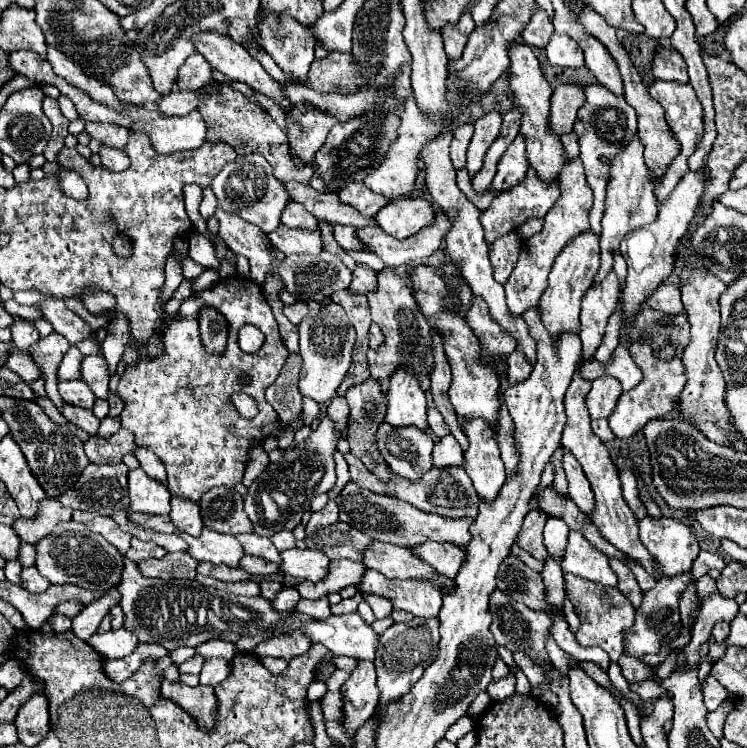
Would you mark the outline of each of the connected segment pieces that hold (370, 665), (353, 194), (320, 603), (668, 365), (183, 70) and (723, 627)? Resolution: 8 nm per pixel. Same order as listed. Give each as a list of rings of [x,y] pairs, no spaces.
[[[360,660],[350,678],[342,686],[344,696],[344,728],[356,732],[368,718],[372,718],[378,706],[378,686],[374,662]]]
[[[362,182],[356,184],[346,184],[340,192],[338,198],[342,204],[348,204],[352,208],[356,208],[362,216],[376,216],[376,212],[386,206],[382,196],[376,196],[374,192],[368,192],[368,188],[364,188]]]
[[[300,598],[292,612],[294,614],[304,614],[304,616],[310,616],[310,618],[316,618],[316,620],[324,620],[330,614],[330,604],[328,604],[326,598],[318,598],[318,600]]]
[[[642,338],[640,344],[638,342],[630,344],[628,350],[630,350],[630,356],[632,356],[634,364],[642,370],[644,376],[634,390],[624,392],[618,398],[616,410],[608,418],[608,426],[614,432],[614,436],[618,436],[618,438],[630,438],[646,422],[650,422],[654,418],[662,418],[664,414],[672,414],[676,410],[676,396],[680,394],[680,388],[684,386],[684,366],[682,366],[680,358],[674,358],[670,362],[656,360],[652,356],[652,350],[650,350],[650,344],[648,344],[646,338]]]
[[[200,54],[188,56],[178,70],[176,86],[180,90],[198,90],[212,80],[212,66]]]
[[[718,621],[712,629],[712,637],[715,642],[722,643],[728,638],[730,634],[730,624],[725,621]]]

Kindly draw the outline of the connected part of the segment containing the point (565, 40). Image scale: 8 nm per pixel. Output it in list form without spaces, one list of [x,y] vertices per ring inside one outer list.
[[[552,34],[548,46],[546,46],[546,58],[552,66],[562,68],[580,68],[584,66],[584,54],[580,52],[580,46],[566,34]]]

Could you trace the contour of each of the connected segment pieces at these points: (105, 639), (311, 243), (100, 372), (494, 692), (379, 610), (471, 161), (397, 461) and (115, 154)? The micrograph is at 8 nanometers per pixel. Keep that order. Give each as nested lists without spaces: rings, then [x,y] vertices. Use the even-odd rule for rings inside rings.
[[[116,628],[98,636],[92,636],[92,640],[88,640],[88,644],[92,648],[96,648],[96,652],[100,652],[104,658],[124,658],[138,645],[137,637],[134,632],[126,630],[126,628]]]
[[[280,224],[274,232],[266,234],[272,246],[284,250],[286,254],[320,254],[324,248],[320,232],[312,230],[296,230]]]
[[[96,352],[92,356],[86,356],[82,362],[82,380],[90,386],[90,390],[96,394],[96,398],[106,398],[109,392],[109,371],[102,356],[102,352]]]
[[[508,676],[508,678],[502,678],[498,682],[492,682],[488,686],[488,694],[490,694],[490,698],[494,702],[504,701],[504,698],[508,698],[508,696],[514,694],[514,686],[516,686],[514,676]]]
[[[364,594],[362,598],[370,604],[370,608],[372,608],[372,610],[374,610],[374,614],[376,614],[376,618],[386,618],[386,616],[390,616],[390,612],[392,612],[392,602],[390,602],[390,600],[386,600],[384,596]]]
[[[496,110],[484,114],[482,118],[478,118],[474,122],[476,130],[474,130],[474,136],[472,136],[470,146],[468,146],[468,164],[466,164],[470,178],[482,168],[482,160],[484,160],[486,150],[498,138],[500,124],[502,124],[502,116]]]
[[[384,422],[376,436],[378,450],[394,474],[408,480],[418,480],[434,466],[434,440],[428,432],[418,428],[392,428]]]
[[[100,146],[100,158],[102,158],[102,166],[112,172],[122,172],[128,168],[128,156],[124,150],[118,148],[110,148],[110,146]]]

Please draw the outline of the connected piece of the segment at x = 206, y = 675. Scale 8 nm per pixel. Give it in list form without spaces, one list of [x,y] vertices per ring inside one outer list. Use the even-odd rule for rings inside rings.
[[[210,658],[204,662],[200,672],[200,684],[218,686],[230,674],[230,662],[222,658]]]

